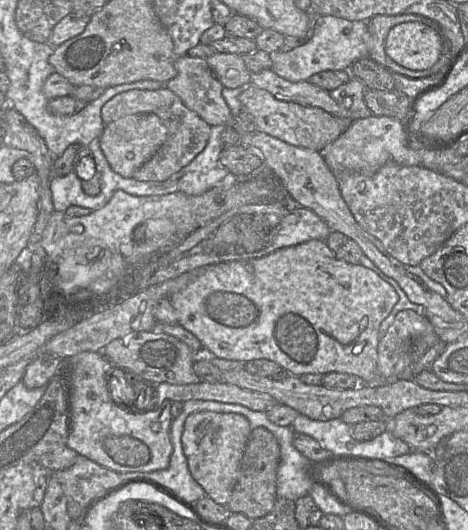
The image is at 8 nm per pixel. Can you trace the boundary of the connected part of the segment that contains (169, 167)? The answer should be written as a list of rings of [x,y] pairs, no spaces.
[[[168,88],[156,90],[132,89],[122,92],[109,100],[101,109],[101,117],[106,125],[130,114],[153,113],[167,128],[167,138],[157,152],[139,169],[133,177],[139,181],[163,182],[187,166],[206,147],[211,127],[198,114],[188,109],[182,100]]]

